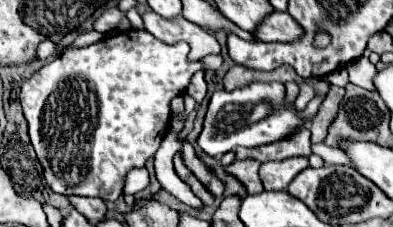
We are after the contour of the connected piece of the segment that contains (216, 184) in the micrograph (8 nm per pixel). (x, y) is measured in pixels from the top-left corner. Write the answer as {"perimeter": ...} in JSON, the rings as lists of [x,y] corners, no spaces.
{"perimeter":[[[183,141],[181,155],[183,155],[185,165],[195,173],[195,177],[197,177],[215,197],[221,197],[223,191],[225,191],[225,183],[195,155],[195,149],[193,149],[193,145],[191,145],[189,141]]]}

